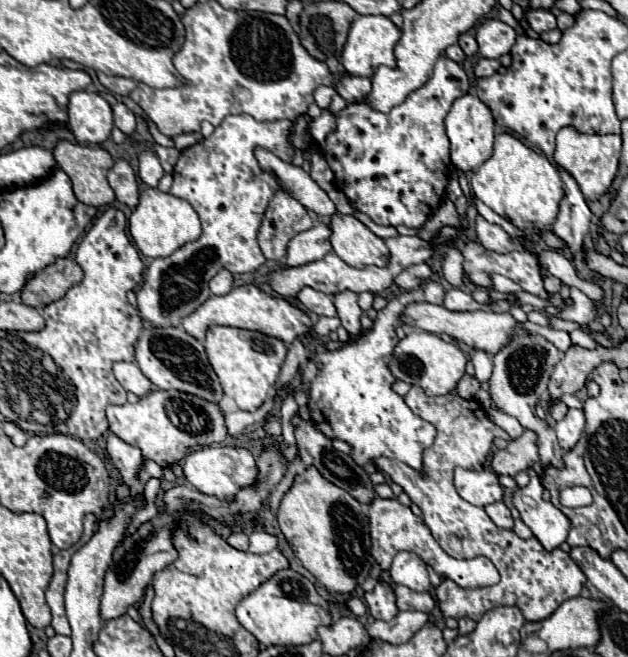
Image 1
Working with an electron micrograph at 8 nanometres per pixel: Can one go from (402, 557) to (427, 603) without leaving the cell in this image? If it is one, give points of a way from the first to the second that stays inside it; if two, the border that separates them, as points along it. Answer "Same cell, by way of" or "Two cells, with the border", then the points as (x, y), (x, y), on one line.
Two cells, with the border (389, 570), (392, 581), (396, 585), (407, 586), (407, 588), (410, 588), (411, 590), (414, 590), (418, 593), (431, 591)

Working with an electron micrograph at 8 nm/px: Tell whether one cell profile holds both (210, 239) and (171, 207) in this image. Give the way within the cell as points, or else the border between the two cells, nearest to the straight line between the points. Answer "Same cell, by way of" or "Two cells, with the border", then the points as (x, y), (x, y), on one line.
Two cells, with the border (168, 256), (185, 246), (185, 244), (194, 242), (202, 234), (202, 221), (193, 206), (186, 200), (177, 198), (177, 196), (173, 196), (170, 193)

